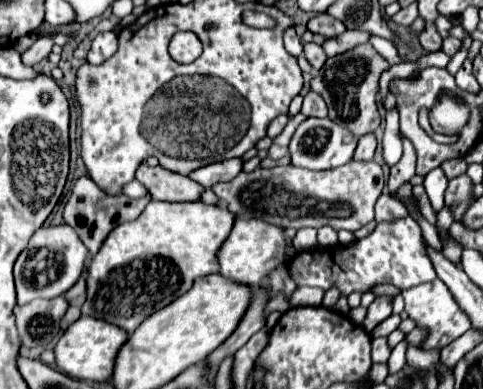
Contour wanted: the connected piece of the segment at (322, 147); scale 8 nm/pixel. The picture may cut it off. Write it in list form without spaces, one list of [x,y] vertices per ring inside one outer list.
[[[306,118],[294,132],[290,140],[290,164],[298,168],[308,170],[330,170],[338,168],[352,160],[352,152],[356,148],[358,138],[350,136],[350,132],[338,124],[334,124],[330,118]]]

